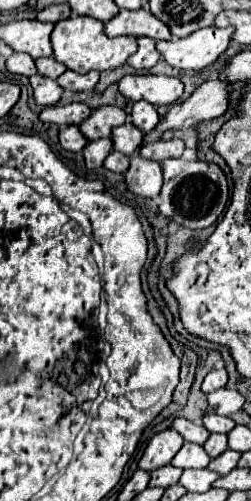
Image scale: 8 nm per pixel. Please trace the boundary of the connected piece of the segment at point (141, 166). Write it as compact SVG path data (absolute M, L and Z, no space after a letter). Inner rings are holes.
M134 155L130 159L130 169L126 171L126 185L132 193L140 197L158 197L162 187L160 163Z

